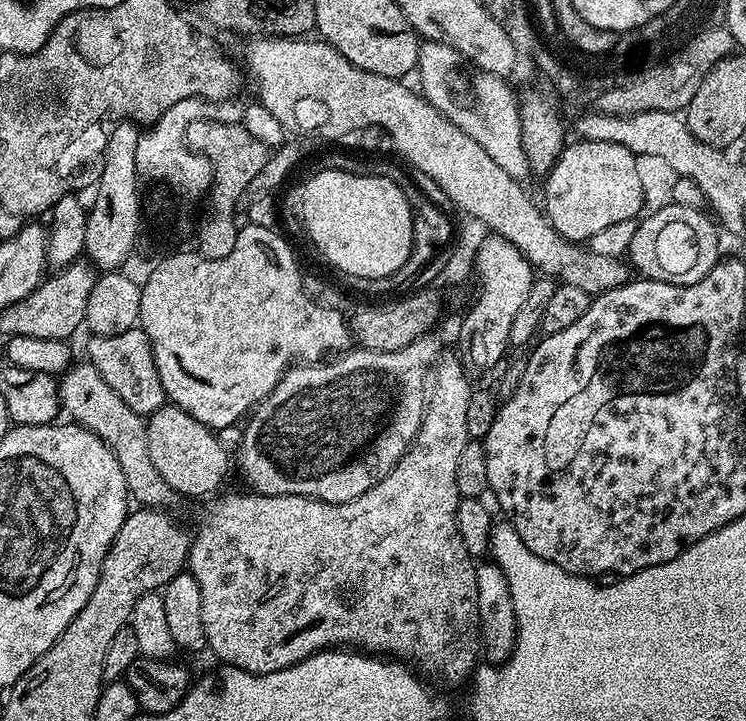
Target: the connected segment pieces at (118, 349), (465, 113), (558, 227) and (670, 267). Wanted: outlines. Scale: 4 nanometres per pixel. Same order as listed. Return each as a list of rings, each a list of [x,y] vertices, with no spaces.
[[[137,326],[126,330],[122,334],[110,334],[109,336],[89,335],[88,339],[88,356],[87,363],[94,365],[98,374],[106,378],[106,386],[145,418],[157,412],[159,408],[164,407],[166,397],[162,378],[158,378],[158,366],[154,366],[154,354],[150,346],[150,338],[146,338],[144,329]]]
[[[425,41],[421,43],[419,50],[419,62],[417,64],[416,78],[420,80],[421,96],[428,100],[435,109],[443,113],[448,119],[452,119],[455,125],[464,133],[469,134],[486,154],[494,162],[506,171],[506,174],[514,177],[515,180],[523,181],[531,173],[528,160],[524,154],[524,148],[521,147],[521,114],[519,108],[519,99],[513,94],[513,88],[507,81],[500,76],[490,75],[488,73],[479,73],[476,75],[472,92],[474,94],[475,110],[456,106],[452,96],[452,90],[448,82],[452,72],[457,64],[460,63],[460,57],[452,48],[445,44]]]
[[[577,139],[575,143],[569,143],[564,148],[556,164],[546,174],[544,181],[548,181],[544,184],[542,207],[559,236],[573,242],[586,242],[594,234],[599,234],[605,226],[614,226],[614,222],[636,220],[641,215],[640,207],[644,204],[644,180],[636,169],[636,153],[626,150],[626,146],[614,142],[581,139]]]
[[[671,202],[665,204],[665,208],[650,213],[648,217],[645,215],[637,223],[634,238],[628,247],[627,259],[631,267],[635,271],[637,268],[640,271],[637,273],[646,280],[667,284],[702,282],[702,278],[706,278],[706,274],[710,274],[710,270],[714,270],[714,266],[722,259],[721,233],[717,221],[703,207]]]

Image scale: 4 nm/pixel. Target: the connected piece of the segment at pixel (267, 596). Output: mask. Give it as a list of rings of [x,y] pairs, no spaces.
[[[447,354],[437,359],[434,365],[434,391],[427,397],[422,426],[414,442],[409,446],[406,455],[394,466],[394,470],[390,470],[390,474],[386,474],[386,478],[379,480],[373,488],[366,490],[366,494],[350,502],[331,504],[307,496],[262,496],[259,492],[243,490],[244,492],[238,493],[237,496],[224,496],[221,500],[211,501],[213,504],[200,516],[200,533],[197,536],[195,533],[188,545],[186,568],[198,582],[198,590],[202,590],[202,626],[206,630],[208,648],[220,659],[217,661],[221,665],[241,668],[247,672],[257,672],[261,676],[286,670],[310,658],[315,652],[345,648],[403,662],[419,670],[425,677],[433,676],[444,684],[460,684],[464,679],[465,683],[475,673],[482,656],[477,565],[471,554],[467,552],[459,534],[456,511],[462,497],[455,481],[458,458],[470,441],[470,437],[466,434],[466,406],[470,406],[474,385],[468,381],[468,376],[464,373],[465,365],[459,359],[457,360]]]

